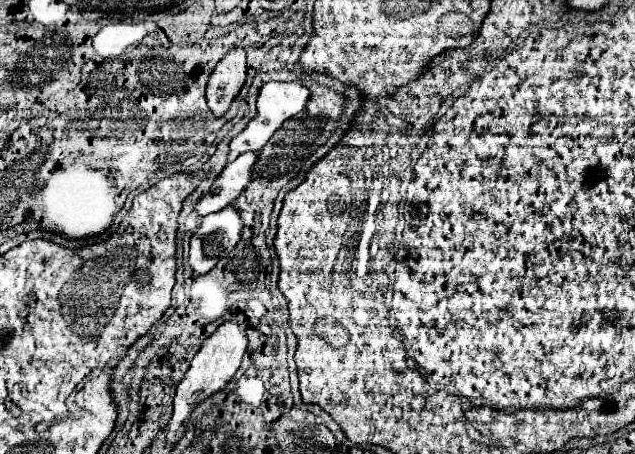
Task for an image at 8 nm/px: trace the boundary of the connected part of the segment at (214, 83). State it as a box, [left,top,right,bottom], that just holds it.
[207,48,247,116]

